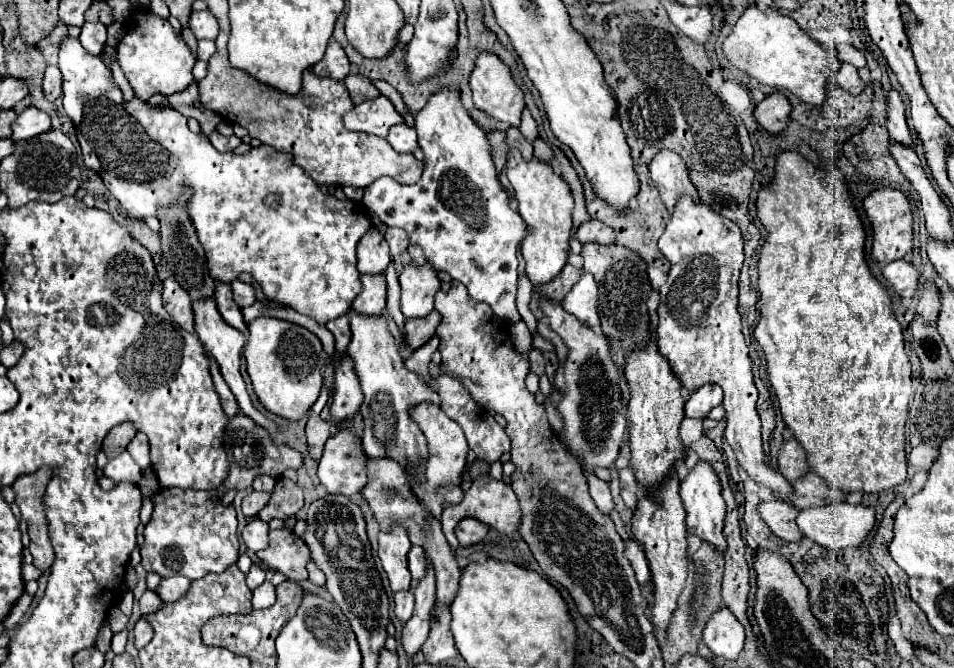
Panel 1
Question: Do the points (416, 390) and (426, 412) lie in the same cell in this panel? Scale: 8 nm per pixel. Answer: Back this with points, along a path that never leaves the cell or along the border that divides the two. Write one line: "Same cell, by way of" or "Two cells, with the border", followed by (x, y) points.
Two cells, with the border (425, 467), (430, 457), (428, 441), (418, 424), (412, 420), (410, 410), (425, 401), (438, 402)

